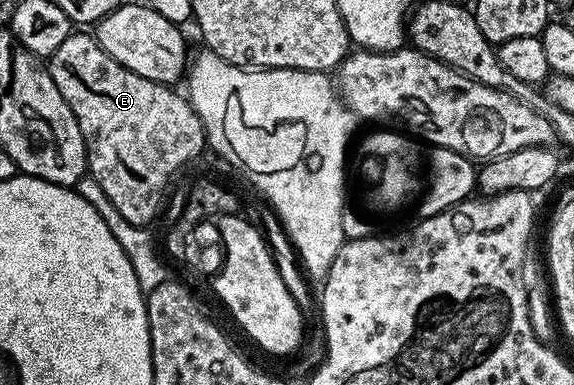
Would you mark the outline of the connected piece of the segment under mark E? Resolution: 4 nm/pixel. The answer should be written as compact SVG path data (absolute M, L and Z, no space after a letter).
M73 31L48 58L47 68L55 87L59 87L59 95L71 107L75 119L79 123L79 131L85 140L85 155L88 172L103 187L107 199L115 203L115 207L127 219L127 223L152 226L157 217L157 208L161 205L161 192L169 181L169 176L180 165L197 157L207 145L205 128L184 96L176 93L176 88L161 85L158 81L143 79L143 75L135 75L127 67L123 67L98 43L96 36L89 37L85 31Z

